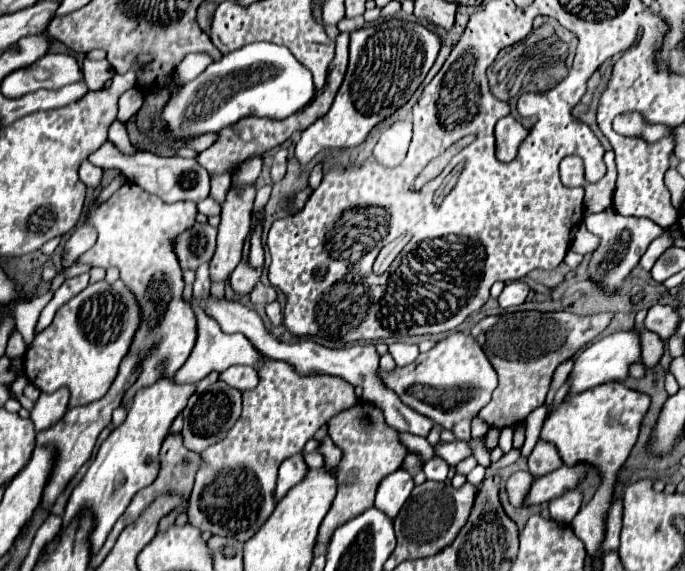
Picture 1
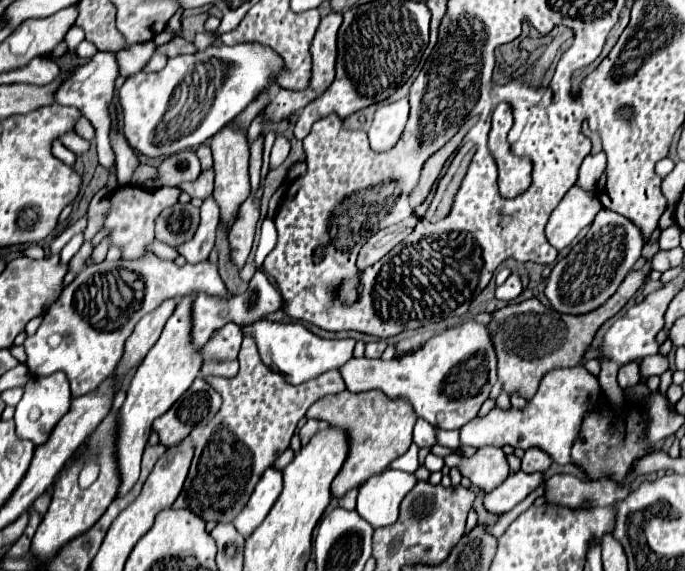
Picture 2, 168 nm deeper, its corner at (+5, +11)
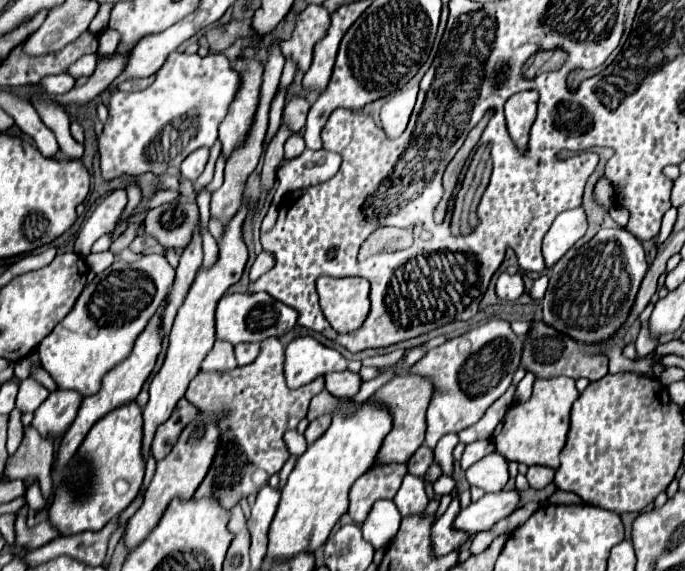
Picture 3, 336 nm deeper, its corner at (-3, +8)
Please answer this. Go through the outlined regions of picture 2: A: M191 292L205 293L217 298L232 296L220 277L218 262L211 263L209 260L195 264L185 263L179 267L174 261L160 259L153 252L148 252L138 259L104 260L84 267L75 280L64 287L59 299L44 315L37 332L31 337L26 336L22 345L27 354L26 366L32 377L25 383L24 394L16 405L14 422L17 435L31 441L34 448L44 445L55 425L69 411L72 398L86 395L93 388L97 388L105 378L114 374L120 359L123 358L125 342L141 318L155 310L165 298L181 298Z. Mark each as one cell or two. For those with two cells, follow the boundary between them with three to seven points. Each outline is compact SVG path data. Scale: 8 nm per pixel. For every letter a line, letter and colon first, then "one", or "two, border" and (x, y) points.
A: two, border (32, 376), (47, 375), (61, 371), (69, 383), (69, 392), (72, 397)

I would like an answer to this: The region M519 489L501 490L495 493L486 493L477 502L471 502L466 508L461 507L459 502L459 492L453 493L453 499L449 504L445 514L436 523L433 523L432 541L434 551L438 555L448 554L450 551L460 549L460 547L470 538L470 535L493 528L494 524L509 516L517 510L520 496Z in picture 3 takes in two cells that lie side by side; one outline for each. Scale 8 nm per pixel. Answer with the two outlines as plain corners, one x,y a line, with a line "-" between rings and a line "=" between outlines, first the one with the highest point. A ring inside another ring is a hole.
514,489
486,493
477,502
471,502
458,511
453,517
455,529
473,535
493,528
494,524
517,510
519,492
519,489
=
459,492
453,493
453,499
449,504
445,514
436,523
433,523
432,541
434,551
438,555
448,554
450,551
460,549
460,547
470,538
470,534
458,531
454,527
454,519
458,511
462,510
459,502

